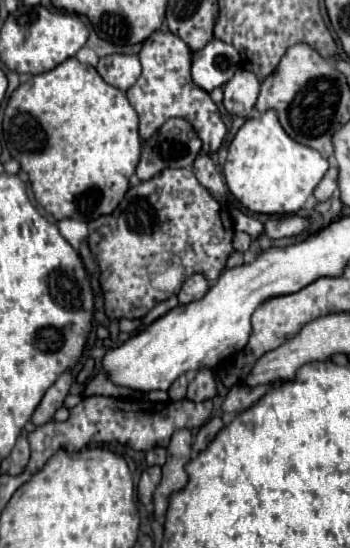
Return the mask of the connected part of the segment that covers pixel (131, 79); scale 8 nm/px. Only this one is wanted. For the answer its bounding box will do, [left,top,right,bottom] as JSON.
[97,55,141,91]

